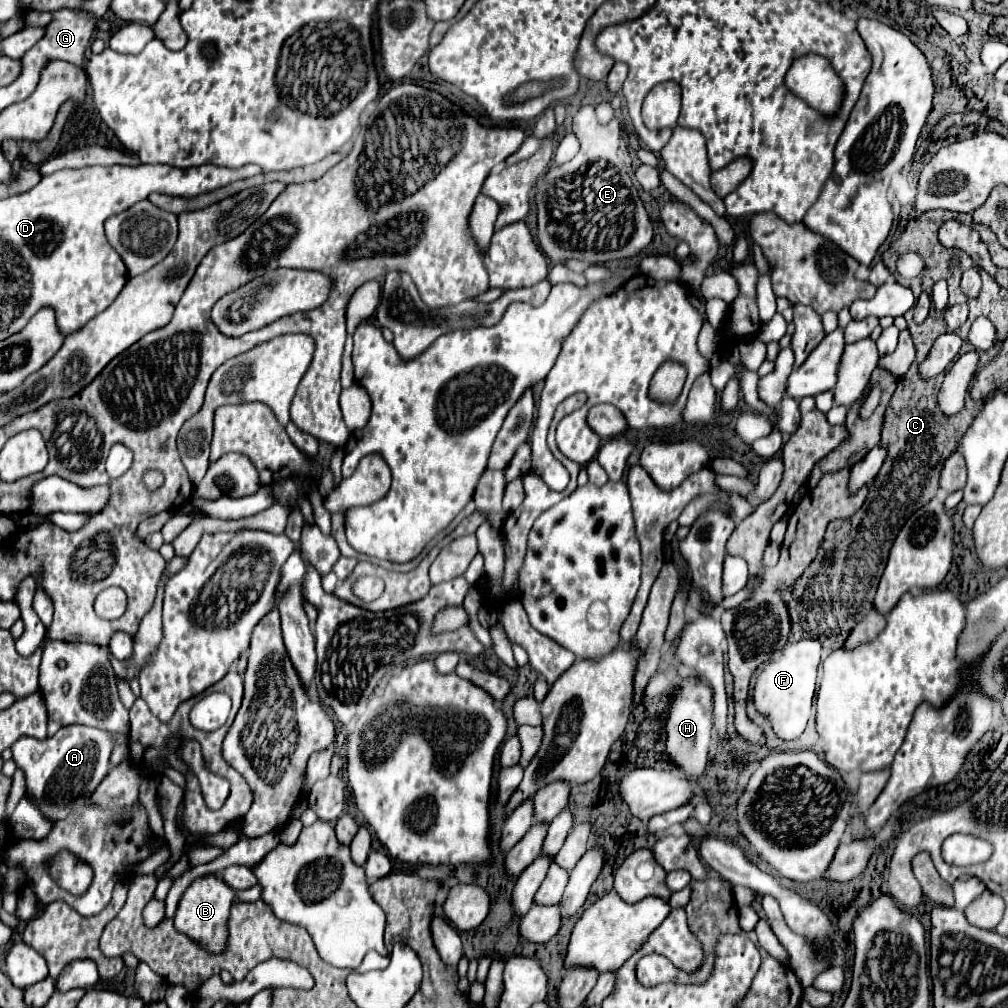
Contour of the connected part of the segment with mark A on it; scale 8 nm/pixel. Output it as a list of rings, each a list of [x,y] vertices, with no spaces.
[[[67,725],[55,733],[55,737],[35,739],[35,737],[19,737],[11,751],[17,767],[25,771],[27,777],[27,793],[39,805],[39,811],[51,819],[59,821],[67,817],[67,813],[75,811],[101,783],[101,779],[109,773],[109,759],[117,745],[125,743],[125,733],[115,733],[89,725]]]

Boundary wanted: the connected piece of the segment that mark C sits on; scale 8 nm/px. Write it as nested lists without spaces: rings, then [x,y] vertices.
[[[931,307],[929,317],[921,325],[913,321],[913,311],[907,311],[905,319],[917,349],[917,359],[909,373],[901,377],[885,413],[881,443],[889,445],[889,455],[859,513],[847,521],[835,519],[829,523],[819,555],[801,579],[797,579],[795,587],[785,593],[793,621],[789,637],[815,637],[823,647],[841,647],[845,643],[849,625],[855,625],[855,621],[873,607],[875,591],[899,529],[915,509],[935,497],[939,489],[939,465],[957,449],[975,415],[981,411],[979,405],[965,405],[965,411],[953,417],[939,411],[937,393],[941,389],[941,377],[921,379],[917,365],[927,359],[933,341],[947,329],[943,315]]]

